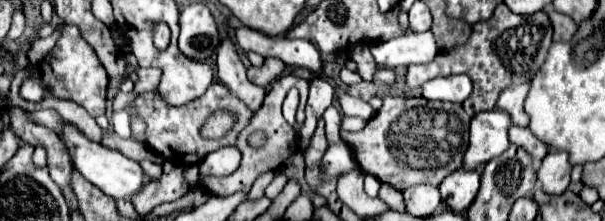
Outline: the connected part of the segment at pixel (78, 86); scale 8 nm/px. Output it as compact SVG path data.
M61 23L57 25L59 39L55 47L43 57L43 63L39 63L43 79L51 87L51 93L59 99L71 99L85 107L91 117L99 117L107 109L107 73L99 59L95 57L95 51L87 45L87 41L81 37L79 29L75 25Z

